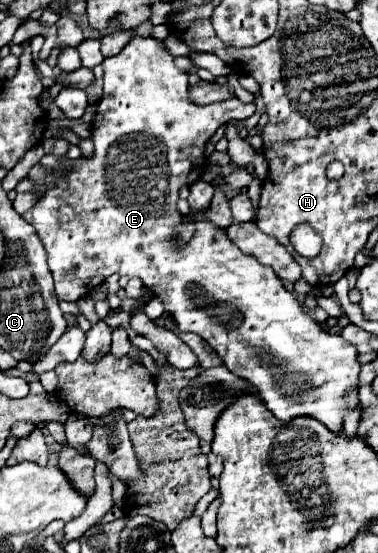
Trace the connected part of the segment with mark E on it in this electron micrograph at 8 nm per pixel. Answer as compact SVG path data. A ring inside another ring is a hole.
M134 36L120 54L104 58L102 68L104 96L98 100L98 110L92 122L94 154L78 160L62 156L60 168L46 168L46 190L22 216L36 228L36 234L46 248L56 296L74 302L80 296L86 296L84 288L102 284L114 272L128 278L136 276L164 304L166 314L176 320L182 332L200 334L216 350L228 370L246 378L260 392L260 398L278 420L288 422L306 414L334 432L342 430L344 412L358 408L356 388L360 364L356 348L344 342L338 334L328 334L318 322L306 316L294 294L282 286L282 280L274 270L236 248L222 228L212 222L196 222L196 232L188 242L182 242L176 234L176 230L186 224L176 208L178 190L200 178L200 168L204 168L206 162L206 142L228 120L244 120L252 116L254 104L244 104L238 98L208 106L194 104L188 92L188 74L174 66L174 56L164 48L164 42L152 36ZM292 376L296 376L296 390L282 390L284 380ZM298 382L316 388L314 394L320 392L322 396L302 396L304 390ZM348 390L350 396L344 400Z

